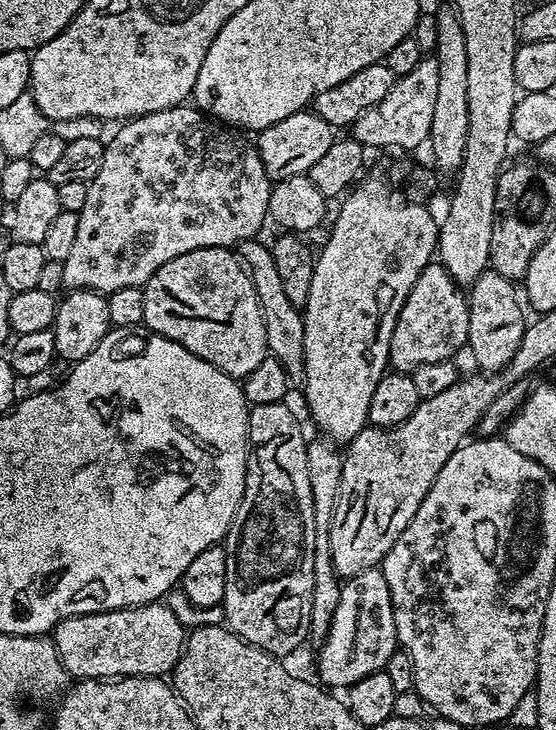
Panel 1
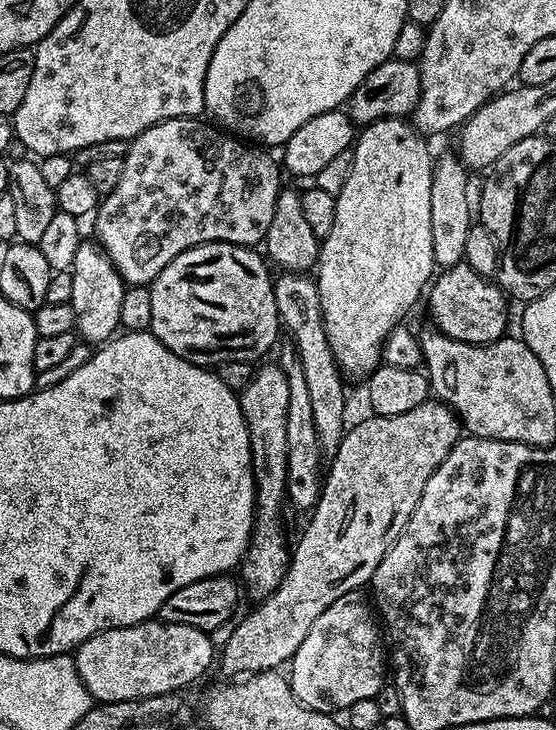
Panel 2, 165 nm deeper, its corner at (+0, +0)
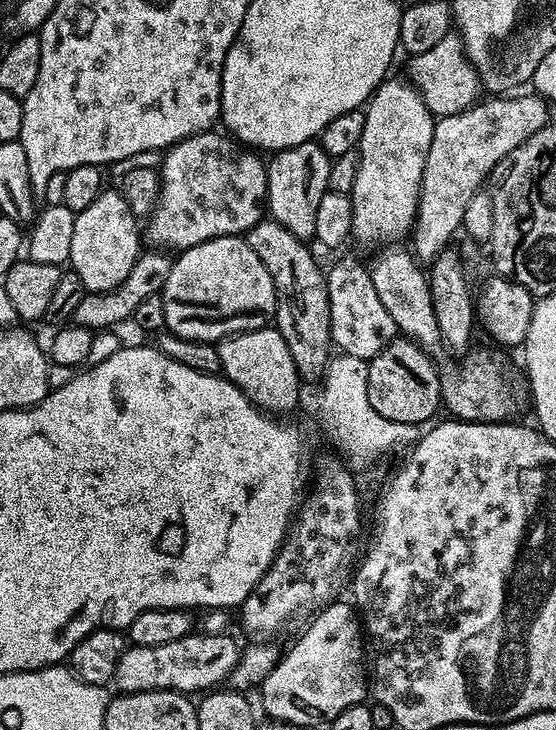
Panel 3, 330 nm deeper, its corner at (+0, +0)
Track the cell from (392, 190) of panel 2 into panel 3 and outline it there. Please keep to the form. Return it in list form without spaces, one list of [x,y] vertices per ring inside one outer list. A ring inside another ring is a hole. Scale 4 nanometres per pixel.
[[[385,79],[384,83],[376,88],[372,93],[372,99],[363,109],[364,125],[358,149],[358,178],[354,178],[354,186],[350,193],[354,212],[351,239],[361,240],[364,244],[372,244],[371,246],[400,242],[403,241],[403,236],[405,239],[411,233],[412,225],[416,223],[422,170],[426,166],[426,154],[430,154],[430,138],[434,138],[436,125],[432,111],[426,106],[426,102],[422,102],[422,98],[407,79],[392,79]]]

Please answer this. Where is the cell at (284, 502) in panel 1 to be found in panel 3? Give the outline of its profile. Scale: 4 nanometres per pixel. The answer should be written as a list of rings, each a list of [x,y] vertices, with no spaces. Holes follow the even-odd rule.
[[[274,326],[235,332],[233,336],[225,336],[216,344],[220,359],[220,372],[225,380],[229,380],[250,403],[269,414],[288,412],[300,400],[300,384],[302,378],[294,366],[294,358],[290,358],[290,346],[286,346],[286,338]]]

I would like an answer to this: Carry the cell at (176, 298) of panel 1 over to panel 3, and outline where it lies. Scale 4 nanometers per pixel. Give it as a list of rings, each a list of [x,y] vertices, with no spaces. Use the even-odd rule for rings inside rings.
[[[219,236],[183,249],[172,261],[162,295],[166,306],[164,328],[171,335],[187,340],[219,342],[235,332],[269,327],[276,314],[270,270],[250,250],[247,239],[238,236]]]

